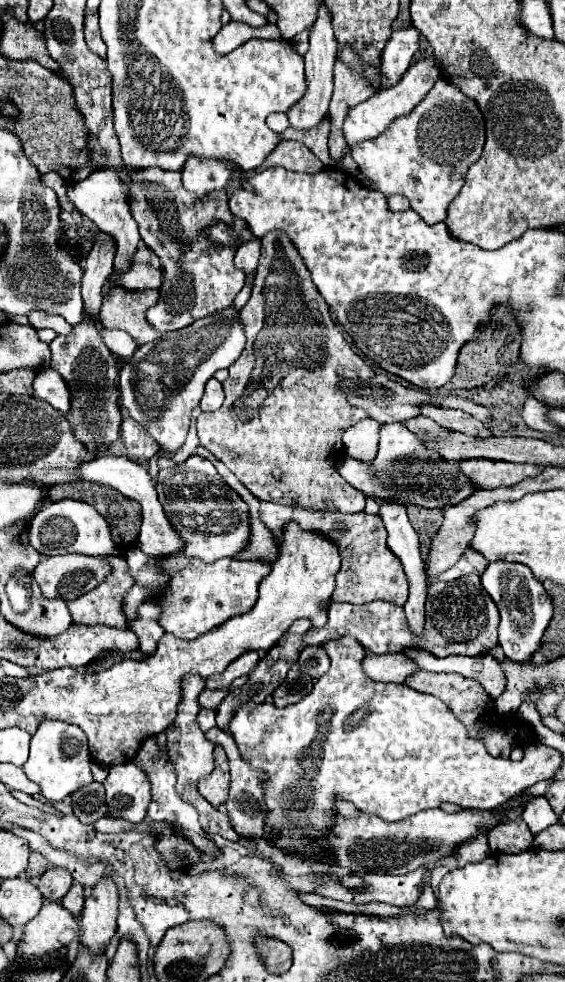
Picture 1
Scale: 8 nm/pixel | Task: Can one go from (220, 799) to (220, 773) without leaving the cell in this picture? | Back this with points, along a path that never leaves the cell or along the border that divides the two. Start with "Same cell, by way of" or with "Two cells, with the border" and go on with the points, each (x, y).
Same cell, by way of (216, 786)

